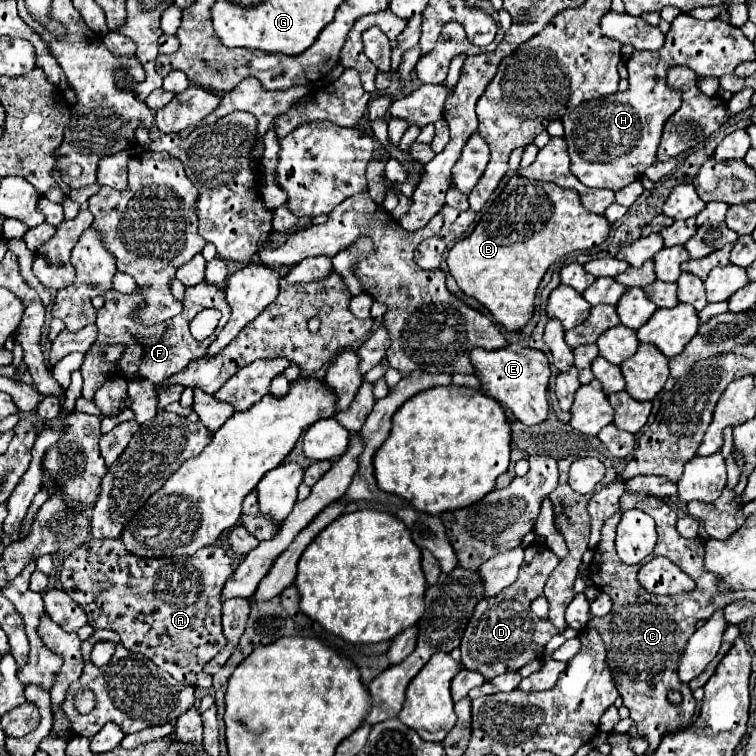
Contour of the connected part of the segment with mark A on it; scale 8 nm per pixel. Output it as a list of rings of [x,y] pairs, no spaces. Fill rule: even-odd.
[[[101,538],[101,540],[89,540],[85,542],[79,550],[73,550],[63,566],[61,566],[61,582],[63,582],[63,588],[71,594],[71,598],[85,610],[87,614],[87,620],[89,624],[99,630],[99,628],[109,628],[109,630],[115,630],[119,636],[121,636],[121,644],[133,652],[141,652],[143,656],[151,658],[161,670],[169,672],[171,676],[175,676],[175,680],[183,682],[183,684],[191,684],[195,686],[195,674],[225,646],[225,638],[223,638],[223,626],[221,626],[221,590],[225,586],[225,582],[231,578],[233,574],[233,566],[231,566],[231,558],[227,556],[227,552],[215,544],[207,546],[207,548],[201,548],[199,552],[195,552],[193,556],[187,556],[187,558],[139,558],[139,556],[133,556],[125,550],[125,546],[119,542],[119,540],[109,540],[109,538]]]

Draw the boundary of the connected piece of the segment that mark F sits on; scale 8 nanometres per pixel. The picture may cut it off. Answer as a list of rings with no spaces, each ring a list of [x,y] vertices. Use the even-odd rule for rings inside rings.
[[[201,282],[193,288],[185,288],[185,298],[183,298],[183,312],[167,322],[155,324],[155,326],[143,326],[139,324],[133,313],[144,307],[143,291],[141,288],[135,288],[131,295],[119,294],[117,290],[109,290],[105,296],[105,306],[97,310],[97,328],[99,336],[95,344],[87,350],[83,364],[81,364],[81,374],[83,374],[83,398],[93,400],[93,394],[109,380],[115,376],[135,380],[135,378],[147,378],[149,382],[161,384],[167,376],[183,370],[191,360],[199,358],[199,344],[211,344],[215,338],[207,338],[203,342],[197,342],[191,332],[189,332],[189,322],[197,316],[197,312],[213,306],[223,312],[223,318],[219,322],[219,330],[227,324],[229,320],[229,306],[225,302],[225,292],[219,286],[211,286],[207,282]],[[111,344],[121,344],[125,350],[119,360],[107,362],[105,360],[105,348]]]

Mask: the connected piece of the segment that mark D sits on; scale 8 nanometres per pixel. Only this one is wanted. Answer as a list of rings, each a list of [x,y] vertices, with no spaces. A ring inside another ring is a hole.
[[[533,544],[525,548],[525,560],[519,570],[519,578],[511,586],[503,588],[503,592],[497,594],[495,598],[481,600],[475,606],[475,612],[465,628],[461,642],[461,662],[467,664],[469,660],[469,666],[473,666],[469,670],[477,670],[485,676],[485,680],[491,680],[509,670],[519,670],[521,666],[525,666],[535,658],[541,658],[545,644],[555,634],[559,634],[559,630],[551,626],[549,620],[535,618],[529,606],[537,596],[543,594],[543,586],[559,562],[561,560],[543,544]],[[523,578],[533,580],[527,582]]]

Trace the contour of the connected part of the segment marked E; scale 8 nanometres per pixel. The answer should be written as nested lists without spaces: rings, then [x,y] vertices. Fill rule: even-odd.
[[[509,344],[499,350],[483,350],[473,348],[471,350],[471,362],[475,370],[479,372],[481,388],[505,404],[519,422],[533,426],[547,420],[549,414],[549,400],[547,400],[547,388],[549,388],[549,362],[547,356],[541,350],[525,348],[521,344]]]

